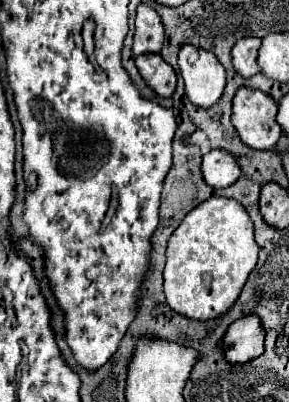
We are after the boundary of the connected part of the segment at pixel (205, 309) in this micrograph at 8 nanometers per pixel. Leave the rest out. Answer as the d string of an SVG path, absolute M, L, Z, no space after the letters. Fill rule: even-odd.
M212 197L194 207L168 241L168 263L164 269L164 295L178 315L208 321L228 313L238 299L250 271L258 263L254 223L246 209L228 197Z

